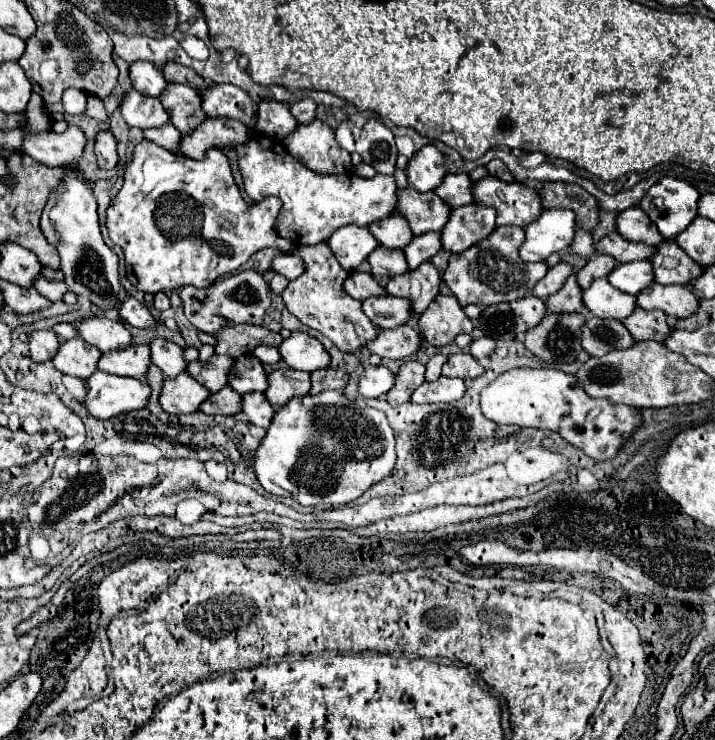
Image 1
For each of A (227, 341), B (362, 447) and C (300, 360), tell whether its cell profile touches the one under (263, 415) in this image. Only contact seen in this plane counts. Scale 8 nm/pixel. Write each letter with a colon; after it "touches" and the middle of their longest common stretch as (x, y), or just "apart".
A: apart
B: touches (272, 419)
C: apart

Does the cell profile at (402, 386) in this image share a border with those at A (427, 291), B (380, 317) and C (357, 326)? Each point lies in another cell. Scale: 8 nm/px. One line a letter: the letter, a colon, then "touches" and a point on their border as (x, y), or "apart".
A: apart
B: apart
C: apart

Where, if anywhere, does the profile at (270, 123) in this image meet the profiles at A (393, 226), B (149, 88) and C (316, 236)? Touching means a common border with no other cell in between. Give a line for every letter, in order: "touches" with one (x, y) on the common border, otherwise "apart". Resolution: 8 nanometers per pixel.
A: apart
B: apart
C: touches (267, 135)

